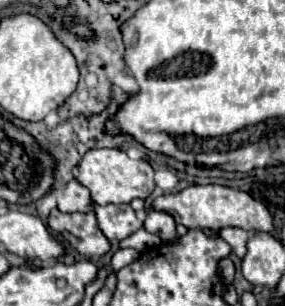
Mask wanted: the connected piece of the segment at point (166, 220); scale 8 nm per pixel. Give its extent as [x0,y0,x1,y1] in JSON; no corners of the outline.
[144,210,178,242]

